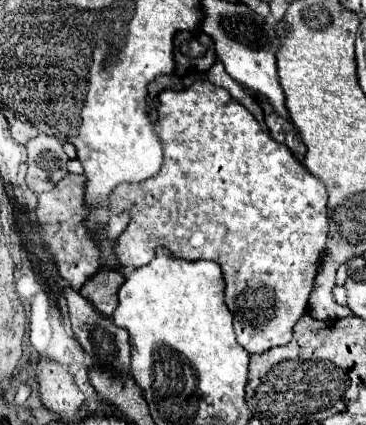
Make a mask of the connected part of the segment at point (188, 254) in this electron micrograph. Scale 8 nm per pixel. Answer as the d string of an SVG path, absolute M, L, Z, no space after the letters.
M197 81L185 91L163 91L159 95L159 109L157 111L159 111L159 121L155 123L155 133L157 133L161 147L163 147L163 165L161 165L159 173L145 179L143 183L135 183L135 187L123 185L111 193L111 211L127 211L129 209L133 213L133 219L131 219L127 231L123 231L123 235L119 235L119 245L115 247L119 261L125 267L147 265L155 257L155 249L159 249L159 247L171 251L171 255L175 259L215 261L223 271L225 303L227 303L229 311L233 313L233 329L237 335L237 343L251 355L255 355L255 353L259 355L271 347L289 343L293 325L307 313L307 299L313 289L319 259L321 259L321 253L323 253L325 241L327 241L329 219L327 219L327 209L325 209L327 189L325 189L323 181L317 179L315 175L311 175L307 169L303 169L303 165L287 149L287 145L277 143L269 135L269 131L263 129L261 123L243 105L239 105L235 99L231 99L231 95L227 95L227 91L223 91L221 87L211 87L211 83L207 83L207 81Z

